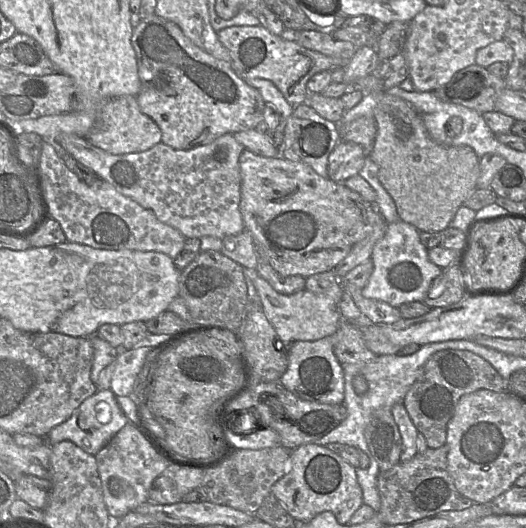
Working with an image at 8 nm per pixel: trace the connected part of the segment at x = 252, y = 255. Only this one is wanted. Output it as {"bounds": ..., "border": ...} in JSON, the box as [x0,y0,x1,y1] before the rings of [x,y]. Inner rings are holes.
{"bounds":[219,229,258,270],"border":[[[245,229],[237,235],[224,237],[222,239],[222,249],[219,252],[244,268],[256,270],[258,250],[250,232]]]}

